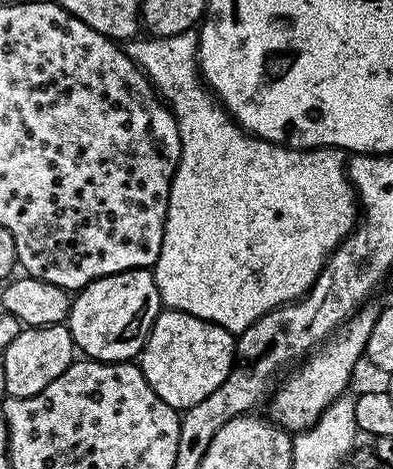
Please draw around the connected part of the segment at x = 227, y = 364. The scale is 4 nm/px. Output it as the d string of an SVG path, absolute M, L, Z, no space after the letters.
M163 308L142 348L140 368L144 379L148 379L148 387L152 387L164 403L185 411L200 403L200 399L208 399L208 395L228 379L228 371L234 366L235 344L235 334L224 327L184 311Z

